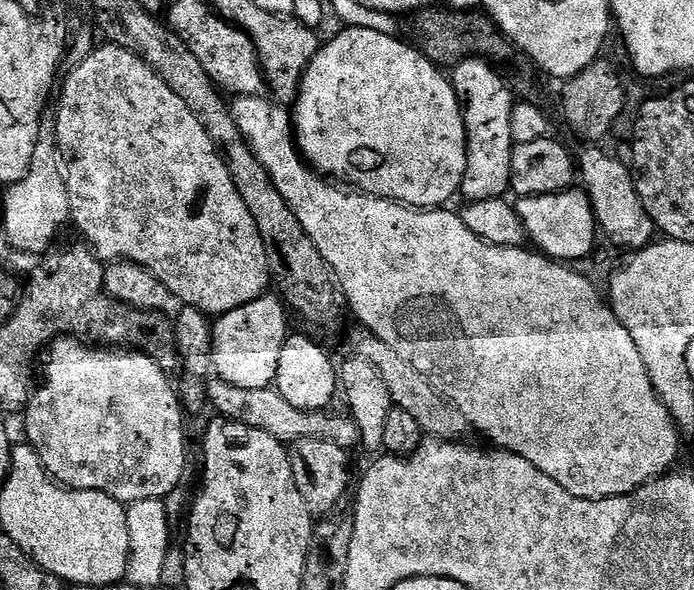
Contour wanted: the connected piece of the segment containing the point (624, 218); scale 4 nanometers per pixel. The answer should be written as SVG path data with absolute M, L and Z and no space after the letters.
M584 146L580 156L578 152L578 176L581 181L584 179L582 188L589 195L597 227L616 247L632 248L631 251L637 252L653 243L658 229L638 197L636 178L625 161L623 164L615 160L600 146Z

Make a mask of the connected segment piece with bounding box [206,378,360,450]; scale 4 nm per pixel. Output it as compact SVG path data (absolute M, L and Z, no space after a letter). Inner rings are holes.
M212 378L206 384L206 400L209 405L213 404L220 411L217 413L223 419L245 424L247 428L254 430L266 430L266 434L282 442L318 438L334 442L339 448L352 450L352 447L357 447L360 439L356 424L347 415L331 416L331 411L328 410L318 412L298 410L290 406L290 402L286 402L286 398L282 398L282 394L272 386L258 390L242 390L222 379Z

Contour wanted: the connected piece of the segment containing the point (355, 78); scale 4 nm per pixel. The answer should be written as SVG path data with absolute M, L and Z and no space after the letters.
M347 26L341 27L339 30L341 32L333 40L325 39L321 43L320 49L314 54L300 83L300 94L294 101L294 135L300 155L321 176L331 178L336 182L343 182L370 196L379 196L381 200L395 200L397 204L406 204L410 208L425 210L436 210L447 205L444 203L452 195L455 197L460 191L460 183L466 174L466 154L468 153L464 111L460 108L460 99L456 96L451 79L437 65L430 63L420 53L419 48L408 42L403 44L396 36L387 36L378 30Z

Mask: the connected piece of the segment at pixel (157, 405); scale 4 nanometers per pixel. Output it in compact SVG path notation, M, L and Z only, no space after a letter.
M75 338L52 341L47 356L44 385L31 393L22 419L27 443L38 454L48 475L67 489L101 492L125 506L139 500L168 498L179 486L188 464L188 452L184 449L185 413L181 397L172 393L169 373L141 352L89 346Z

